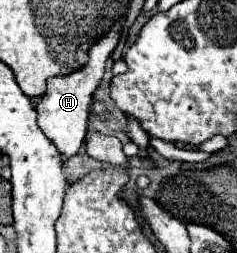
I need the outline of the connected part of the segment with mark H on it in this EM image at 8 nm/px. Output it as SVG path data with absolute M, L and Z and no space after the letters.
M124 16L122 20L116 20L116 24L112 24L112 28L108 28L108 32L104 36L100 36L100 40L96 40L96 44L92 44L92 48L88 50L88 64L84 64L84 68L70 72L66 76L54 76L46 80L46 94L40 98L36 112L38 112L38 126L44 132L44 136L58 148L62 160L68 160L70 156L74 156L80 146L84 144L84 136L88 132L88 114L90 114L90 104L94 98L94 92L102 80L104 68L106 68L106 60L110 58L110 54L114 52L118 40L120 40L120 32L122 32L122 24L124 24Z

